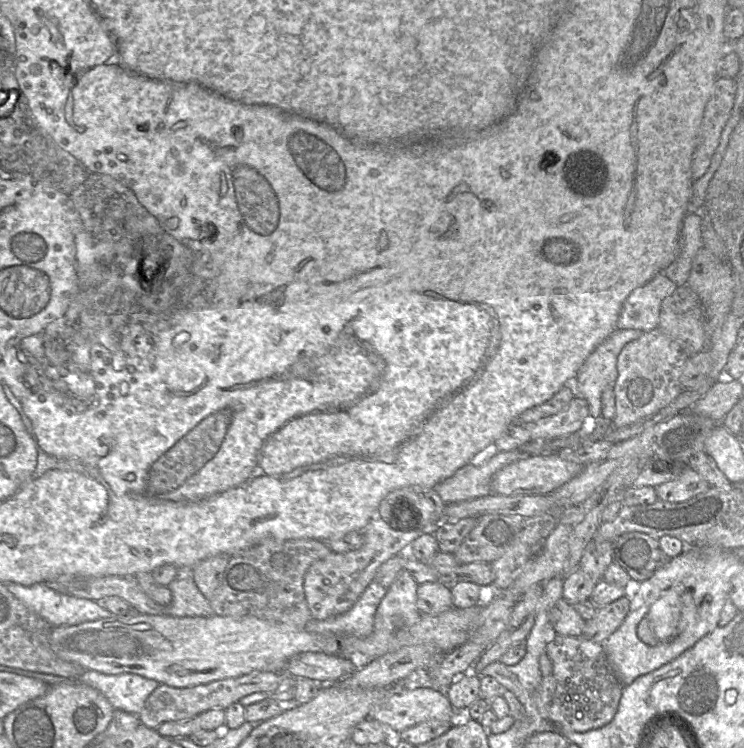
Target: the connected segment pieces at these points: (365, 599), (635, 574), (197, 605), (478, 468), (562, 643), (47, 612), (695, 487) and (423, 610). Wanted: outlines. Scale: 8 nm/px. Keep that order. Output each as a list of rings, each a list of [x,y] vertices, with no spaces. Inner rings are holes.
[[[373,580],[353,607],[344,614],[326,620],[311,618],[305,631],[324,636],[351,635],[366,638],[374,631],[374,617],[378,605],[387,593],[386,587]]]
[[[643,532],[624,533],[612,544],[613,562],[623,568],[634,582],[649,579],[670,560],[659,538]]]
[[[183,572],[166,586],[172,594],[165,615],[174,617],[210,617],[214,615],[208,600],[188,572]]]
[[[520,449],[498,452],[481,465],[469,462],[433,488],[446,504],[491,495],[491,481],[495,473],[506,465],[529,456],[531,455]]]
[[[557,634],[546,646],[546,653],[553,670],[535,693],[540,714],[568,731],[586,732],[610,723],[618,710],[623,685],[608,663],[603,643]]]
[[[9,582],[4,585],[15,598],[52,627],[73,626],[116,616],[97,605],[94,600],[59,593],[47,587],[45,583],[23,586]]]
[[[693,468],[687,469],[680,477],[655,487],[658,499],[667,502],[684,502],[709,488],[710,484]]]
[[[443,580],[419,584],[417,607],[421,615],[435,616],[453,608],[451,585]]]

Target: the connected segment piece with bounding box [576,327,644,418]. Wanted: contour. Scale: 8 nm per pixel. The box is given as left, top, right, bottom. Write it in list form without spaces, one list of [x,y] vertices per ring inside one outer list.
[[[616,328],[587,357],[578,371],[576,381],[579,394],[589,405],[589,414],[597,418],[601,415],[602,393],[608,385],[614,385],[618,376],[617,358],[631,341],[644,332],[635,329]]]

